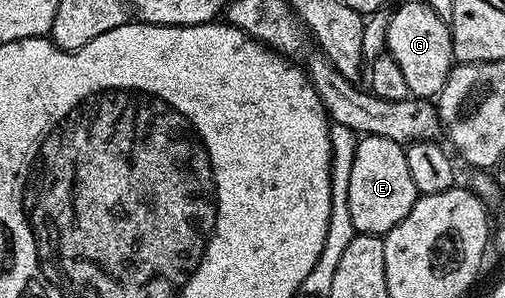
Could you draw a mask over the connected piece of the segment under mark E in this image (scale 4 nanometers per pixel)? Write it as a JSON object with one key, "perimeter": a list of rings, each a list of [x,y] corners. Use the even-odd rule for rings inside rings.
{"perimeter":[[[367,134],[359,137],[356,148],[356,160],[352,160],[352,177],[349,184],[349,208],[352,215],[352,224],[360,234],[376,234],[385,236],[416,204],[420,197],[416,184],[412,184],[412,172],[408,172],[406,146],[396,140],[388,140],[384,136]]]}

